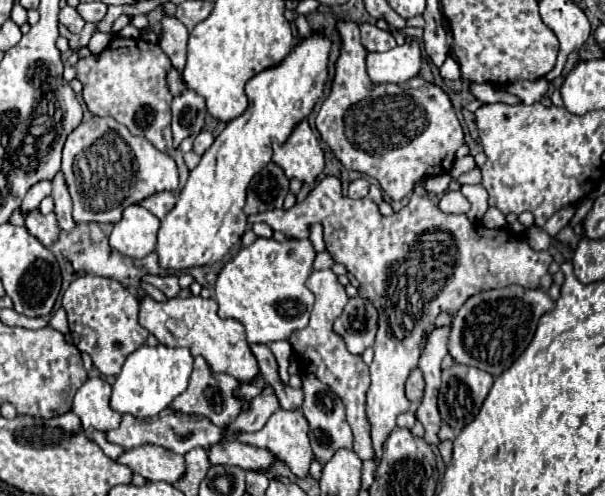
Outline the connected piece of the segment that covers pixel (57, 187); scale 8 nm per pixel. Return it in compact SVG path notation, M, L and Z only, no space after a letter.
M59 171L53 179L53 193L51 193L53 201L55 201L55 217L57 217L57 223L63 231L73 231L75 229L75 221L71 217L71 197L69 197L69 191L67 191L67 185L65 185L65 179L63 179L63 173Z

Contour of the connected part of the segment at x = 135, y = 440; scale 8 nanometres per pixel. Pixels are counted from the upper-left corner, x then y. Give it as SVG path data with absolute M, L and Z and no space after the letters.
M167 407L157 417L147 417L147 419L123 415L121 425L113 431L107 431L105 437L109 443L117 443L123 449L133 449L139 445L159 445L159 447L165 447L173 453L185 455L195 447L209 447L209 445L219 443L221 441L221 429L215 427L207 417L187 415L187 413L179 413L179 411L173 411L171 407Z

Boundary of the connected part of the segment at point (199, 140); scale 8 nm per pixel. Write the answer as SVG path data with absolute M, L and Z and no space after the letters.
M201 131L201 133L195 137L195 141L193 141L193 151L195 151L197 155L203 155L203 153L211 147L213 139L215 139L215 137L213 137L209 131Z

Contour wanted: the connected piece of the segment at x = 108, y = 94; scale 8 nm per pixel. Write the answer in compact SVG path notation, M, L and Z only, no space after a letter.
M143 39L111 41L99 57L85 57L77 63L77 79L83 83L83 99L93 115L111 115L123 123L133 135L145 137L159 151L173 149L171 137L171 93L167 89L165 75L171 69L171 61L163 55L161 47Z

